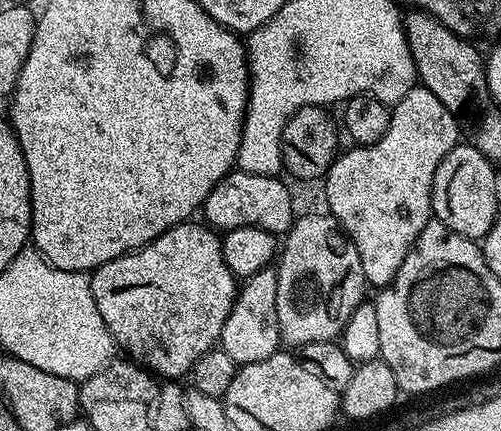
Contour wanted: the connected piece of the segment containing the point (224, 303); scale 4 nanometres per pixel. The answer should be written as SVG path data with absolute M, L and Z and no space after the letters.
M188 220L182 222L180 226L169 228L161 236L153 239L148 246L143 246L140 250L135 250L131 254L123 254L117 260L109 260L97 267L90 275L91 291L93 292L93 300L97 304L97 312L105 324L105 328L109 328L109 332L115 337L116 347L122 353L124 350L127 353L124 355L130 361L142 366L144 370L163 380L179 380L182 379L182 374L183 377L190 375L191 369L197 364L197 360L201 360L201 356L205 356L205 352L216 349L219 337L221 336L221 328L225 324L225 320L235 303L237 279L233 272L229 272L229 264L225 264L220 235L212 227L200 224L198 221L196 222L195 220Z

